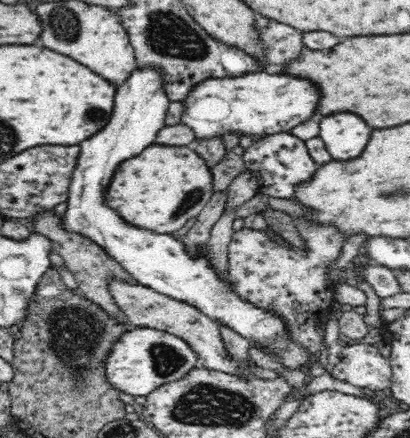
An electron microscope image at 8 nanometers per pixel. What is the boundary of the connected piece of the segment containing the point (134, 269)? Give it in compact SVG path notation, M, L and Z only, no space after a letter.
M136 67L116 92L111 122L101 132L83 140L81 144L79 164L73 172L69 186L69 206L64 214L64 226L103 247L107 254L125 267L137 284L172 299L185 301L207 313L213 320L221 319L223 323L231 325L239 335L247 337L249 342L259 341L263 345L269 345L273 349L272 356L281 361L285 368L306 370L316 355L312 356L304 352L298 344L290 342L278 316L260 308L253 308L239 298L232 285L223 285L206 261L205 245L201 246L201 258L189 258L185 254L181 238L175 239L171 234L159 234L127 226L113 210L103 206L103 192L107 190L107 184L117 164L137 156L143 148L153 144L157 130L165 126L164 118L170 103L163 92L159 73L152 68Z

